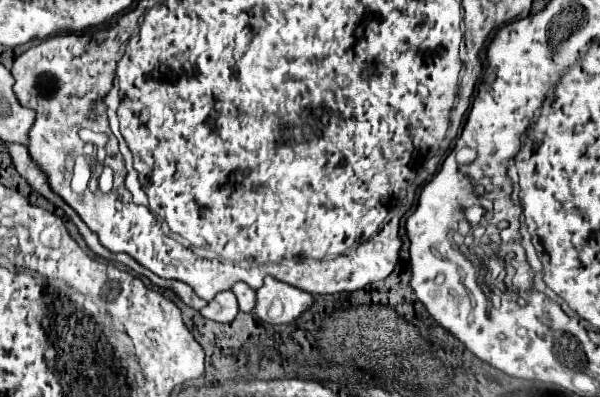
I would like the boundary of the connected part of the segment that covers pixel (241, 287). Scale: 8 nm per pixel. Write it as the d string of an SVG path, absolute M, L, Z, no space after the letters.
M238 281L232 285L232 293L238 297L238 305L240 305L240 311L244 313L250 313L254 309L254 289L248 287L246 283Z

